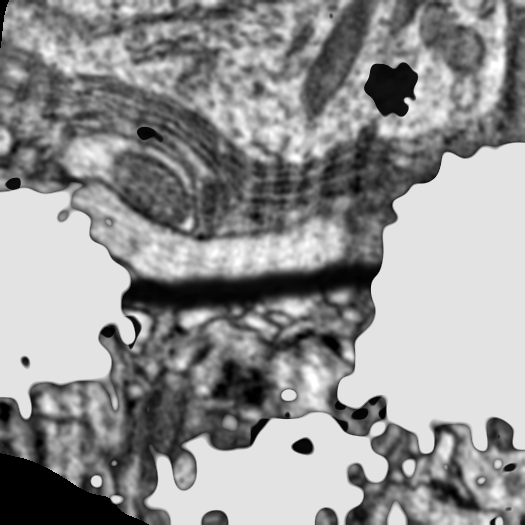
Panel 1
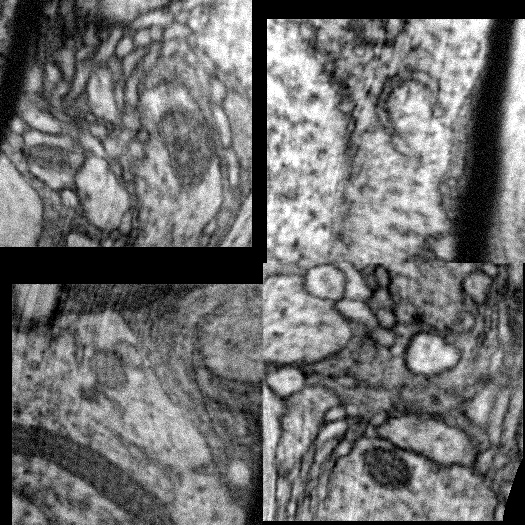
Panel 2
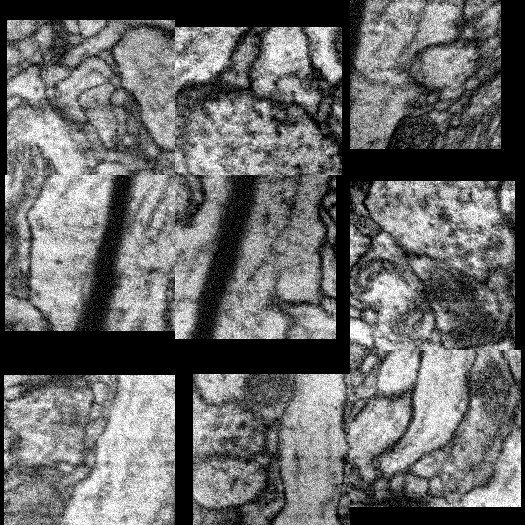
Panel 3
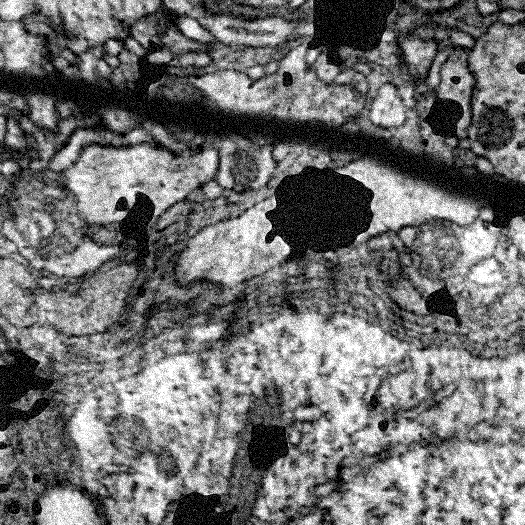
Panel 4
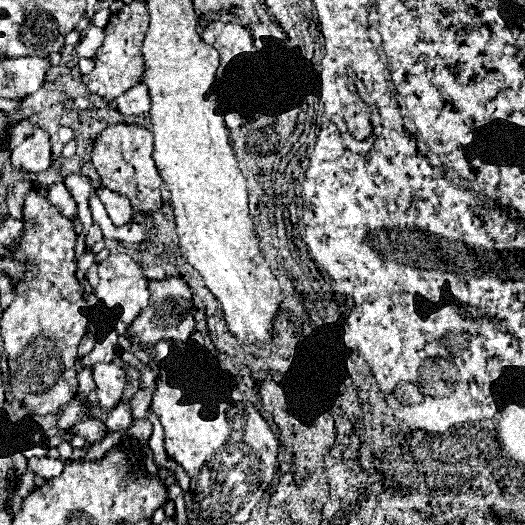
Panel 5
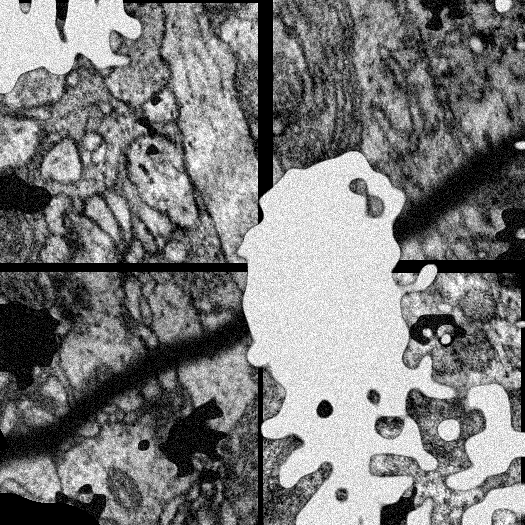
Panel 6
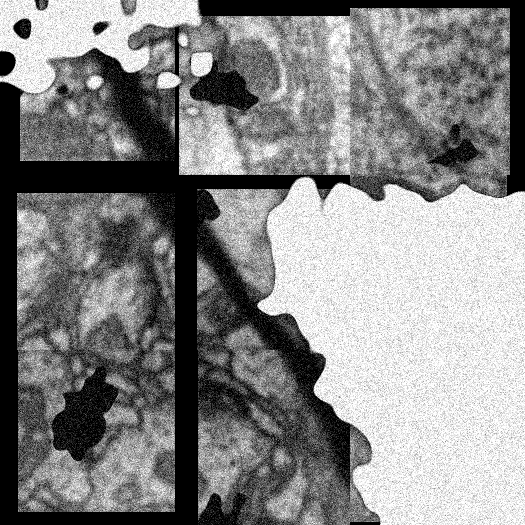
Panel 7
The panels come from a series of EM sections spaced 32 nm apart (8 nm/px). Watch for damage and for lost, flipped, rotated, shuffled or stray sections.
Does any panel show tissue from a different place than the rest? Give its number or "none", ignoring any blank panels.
3

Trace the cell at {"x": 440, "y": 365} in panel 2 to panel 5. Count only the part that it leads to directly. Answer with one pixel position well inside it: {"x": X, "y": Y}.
{"x": 35, "y": 155}

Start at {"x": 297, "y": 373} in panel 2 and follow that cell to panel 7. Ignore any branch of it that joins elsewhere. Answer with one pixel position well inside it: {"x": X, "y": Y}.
{"x": 158, "y": 58}

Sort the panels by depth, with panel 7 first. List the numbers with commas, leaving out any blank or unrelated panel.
7, 1, 6, 5, 4, 2

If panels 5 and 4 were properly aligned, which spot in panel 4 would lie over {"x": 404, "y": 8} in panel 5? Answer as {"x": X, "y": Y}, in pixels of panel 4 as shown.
{"x": 511, "y": 469}

